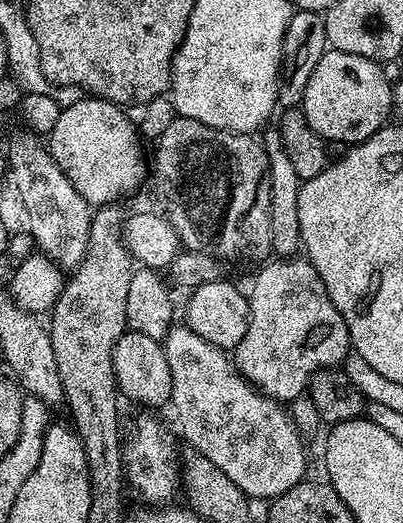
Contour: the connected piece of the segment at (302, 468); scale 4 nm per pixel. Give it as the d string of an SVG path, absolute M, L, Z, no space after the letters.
M185 324L172 325L162 343L173 380L170 405L175 406L175 418L179 421L178 433L181 438L183 433L190 449L201 452L205 460L217 464L217 468L221 468L221 472L225 472L225 476L229 476L229 480L233 480L233 484L237 484L237 488L241 488L241 492L245 492L252 500L274 500L308 477L307 446L294 420L287 415L288 407L263 394L258 387L247 381L239 373L228 351L209 344L209 340L201 340L201 336L197 336L197 332Z

